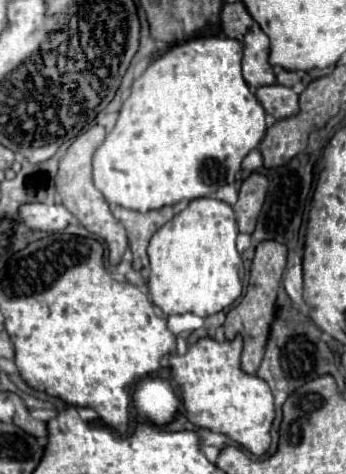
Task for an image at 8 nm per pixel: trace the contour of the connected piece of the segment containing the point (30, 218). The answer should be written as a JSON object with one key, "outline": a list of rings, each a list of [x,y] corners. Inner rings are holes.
{"outline":[[[27,203],[19,209],[19,213],[29,229],[47,233],[63,231],[73,219],[73,215],[61,203]]]}

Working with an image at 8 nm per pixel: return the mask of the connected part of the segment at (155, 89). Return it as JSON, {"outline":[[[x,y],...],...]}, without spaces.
{"outline":[[[201,37],[201,39],[189,39],[181,45],[171,47],[165,55],[157,57],[147,71],[135,79],[135,83],[131,85],[131,95],[129,99],[123,103],[117,125],[113,127],[113,131],[105,137],[105,141],[101,143],[101,147],[95,151],[93,155],[93,179],[95,179],[95,187],[105,195],[105,199],[111,205],[121,205],[133,211],[153,211],[153,209],[161,209],[165,205],[175,205],[183,199],[193,201],[199,197],[209,197],[213,195],[219,187],[235,183],[235,175],[241,171],[241,161],[245,159],[245,155],[255,149],[261,139],[265,137],[267,125],[265,125],[265,109],[263,105],[257,101],[257,97],[251,93],[249,85],[243,79],[241,73],[241,57],[243,57],[243,45],[239,45],[239,41],[229,39],[229,37]]]}

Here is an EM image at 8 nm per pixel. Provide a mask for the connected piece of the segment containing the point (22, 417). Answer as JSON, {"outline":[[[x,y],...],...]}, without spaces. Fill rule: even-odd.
{"outline":[[[5,393],[5,395],[11,397],[13,403],[15,403],[15,407],[17,407],[17,413],[15,413],[13,423],[19,425],[25,433],[31,433],[33,437],[47,437],[47,423],[31,417],[31,413],[29,413],[29,409],[27,409],[27,405],[23,403],[21,397],[17,397],[15,393]]]}

